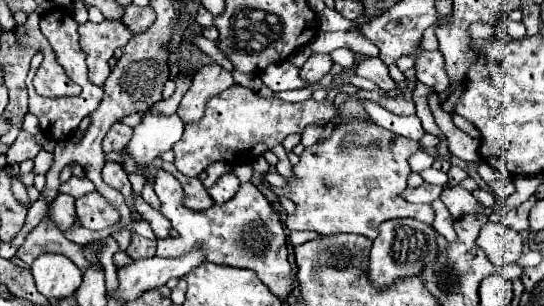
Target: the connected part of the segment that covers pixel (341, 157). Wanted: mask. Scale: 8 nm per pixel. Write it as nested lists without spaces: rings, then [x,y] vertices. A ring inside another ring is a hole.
[[[350,122],[334,128],[326,142],[316,142],[304,150],[300,162],[292,168],[294,178],[288,180],[286,188],[270,186],[276,196],[286,196],[296,204],[294,214],[286,218],[284,226],[288,230],[312,230],[318,234],[354,232],[374,240],[378,226],[392,218],[410,216],[432,224],[434,212],[430,204],[408,203],[400,197],[407,187],[408,176],[412,174],[408,158],[419,147],[417,141],[396,136],[378,124],[360,126],[358,122]],[[354,126],[360,130],[360,138],[354,140],[358,146],[344,148],[342,142]]]

